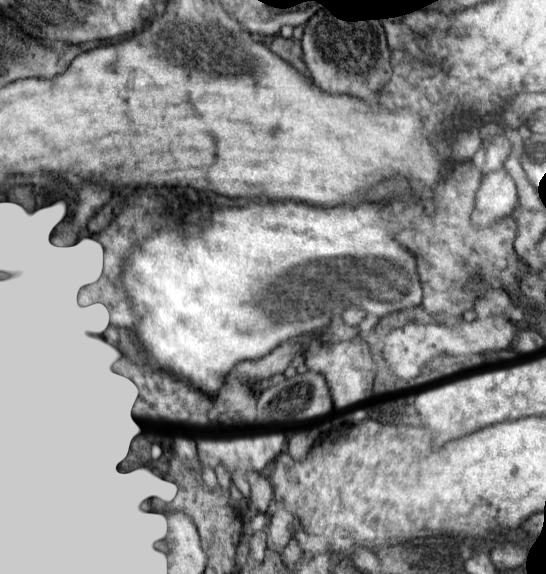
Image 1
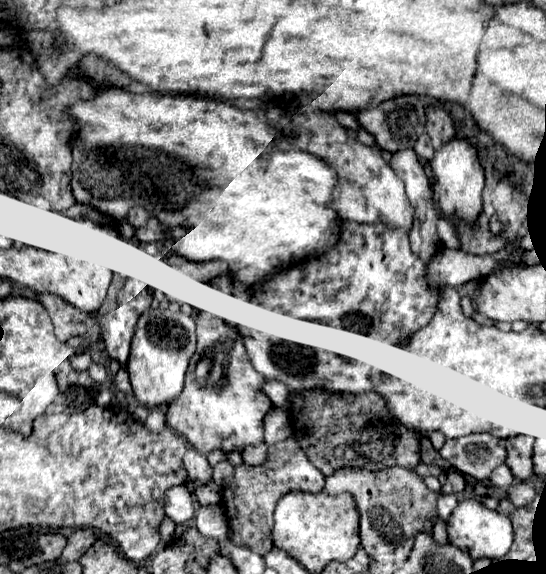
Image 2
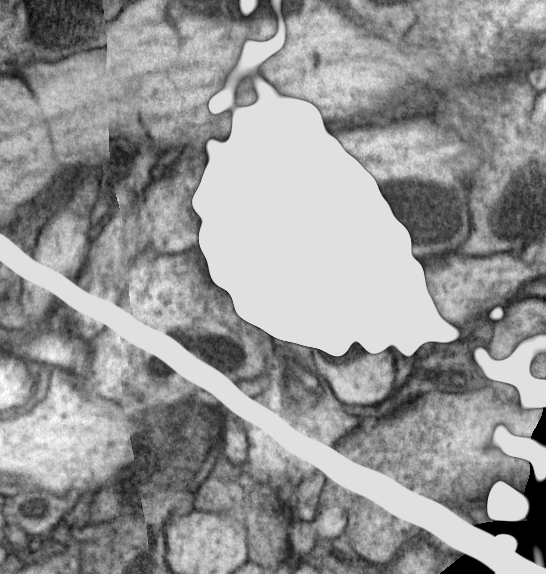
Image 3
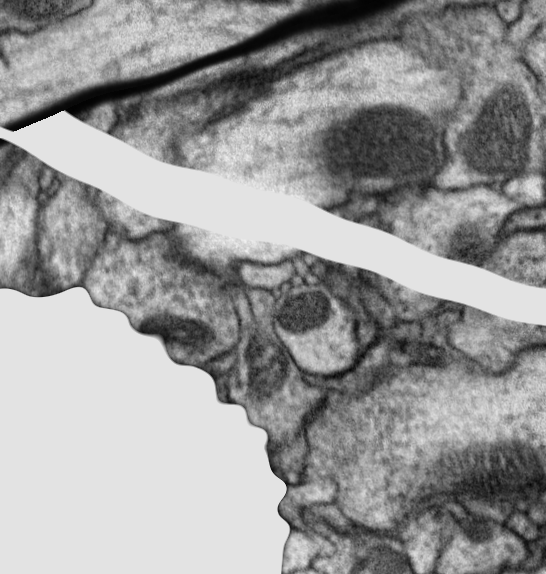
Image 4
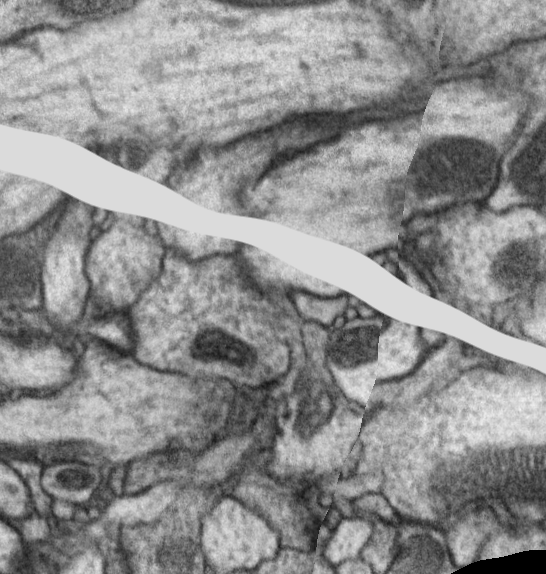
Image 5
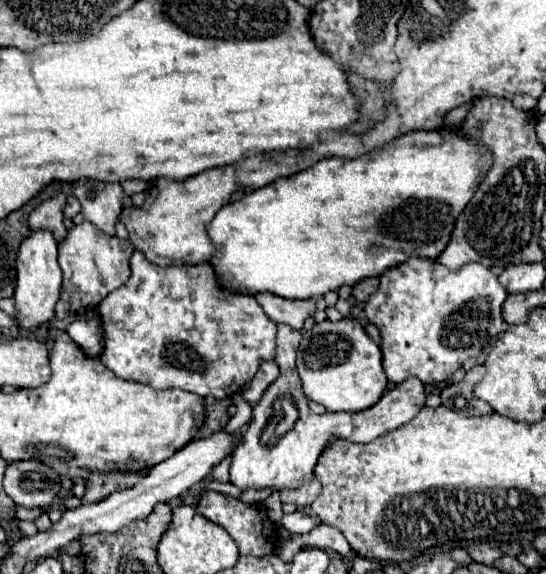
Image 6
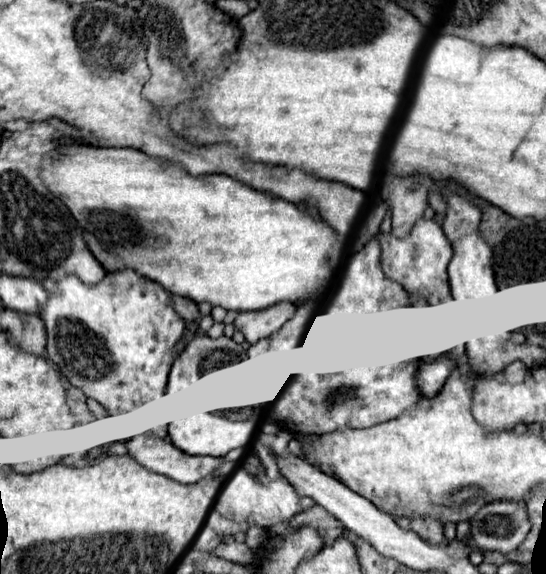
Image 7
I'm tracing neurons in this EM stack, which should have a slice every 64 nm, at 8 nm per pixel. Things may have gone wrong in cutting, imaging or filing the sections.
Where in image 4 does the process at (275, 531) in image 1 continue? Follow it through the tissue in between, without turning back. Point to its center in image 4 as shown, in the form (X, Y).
(316, 491)

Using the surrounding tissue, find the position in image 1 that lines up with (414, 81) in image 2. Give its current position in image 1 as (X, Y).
(45, 168)

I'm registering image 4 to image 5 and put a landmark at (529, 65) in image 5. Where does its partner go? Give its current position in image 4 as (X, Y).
(468, 33)

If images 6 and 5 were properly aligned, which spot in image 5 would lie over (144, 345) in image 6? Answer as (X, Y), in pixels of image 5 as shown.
(180, 335)

